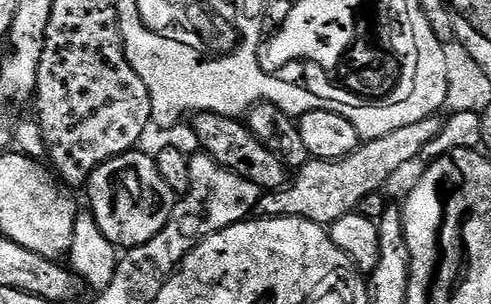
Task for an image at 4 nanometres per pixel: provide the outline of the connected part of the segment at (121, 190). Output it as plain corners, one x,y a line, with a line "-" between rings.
141,151
123,153
102,163
88,178
86,192
93,219
102,235
115,247
127,251
146,244
172,216
174,196
165,177
158,175
155,156

